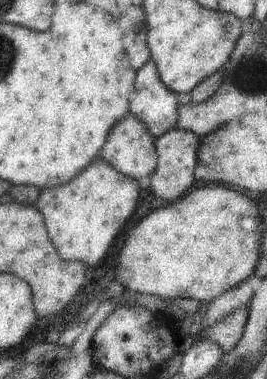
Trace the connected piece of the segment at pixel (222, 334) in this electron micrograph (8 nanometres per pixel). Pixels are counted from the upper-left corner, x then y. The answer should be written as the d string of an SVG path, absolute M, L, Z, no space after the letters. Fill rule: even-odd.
M243 305L227 314L222 320L202 330L201 336L208 337L227 353L230 352L243 337L247 323L247 306Z

